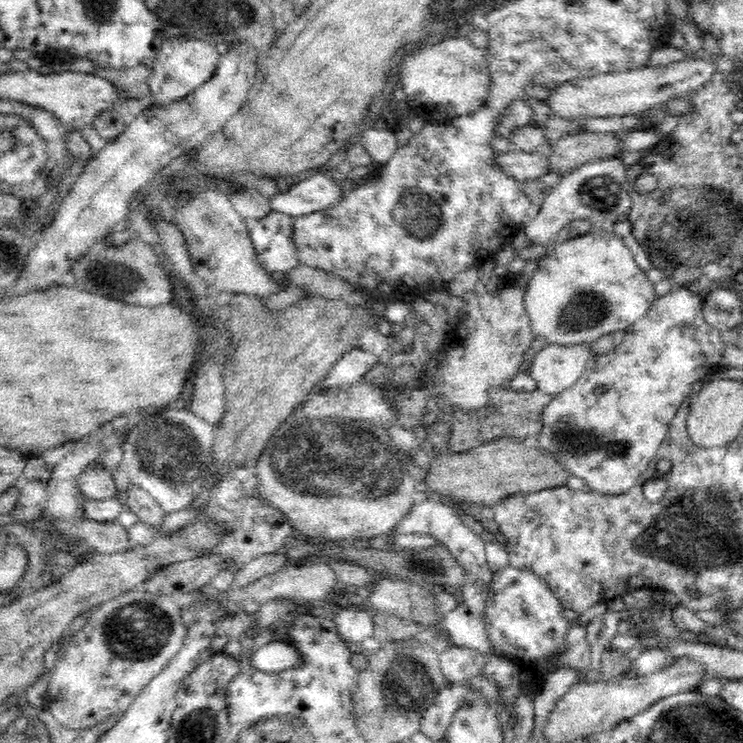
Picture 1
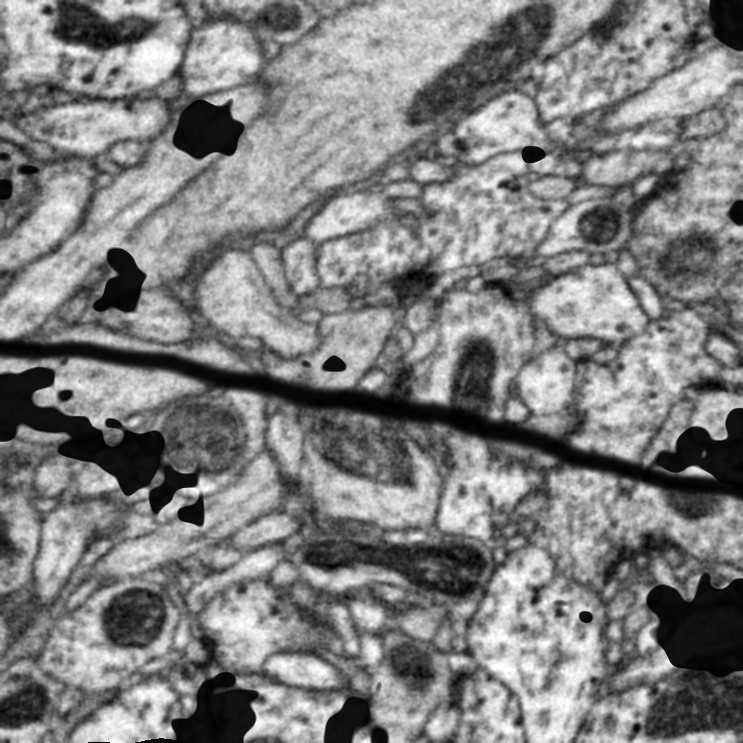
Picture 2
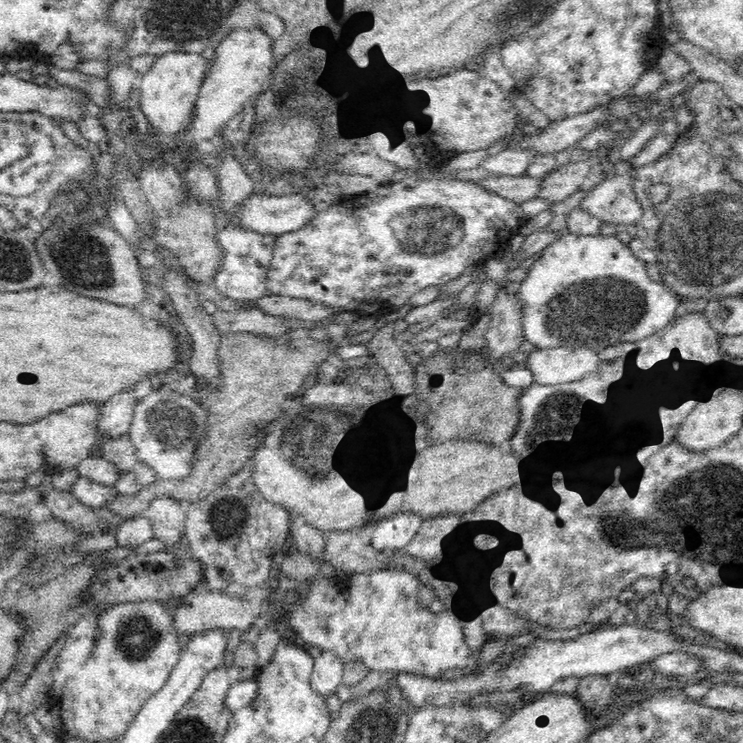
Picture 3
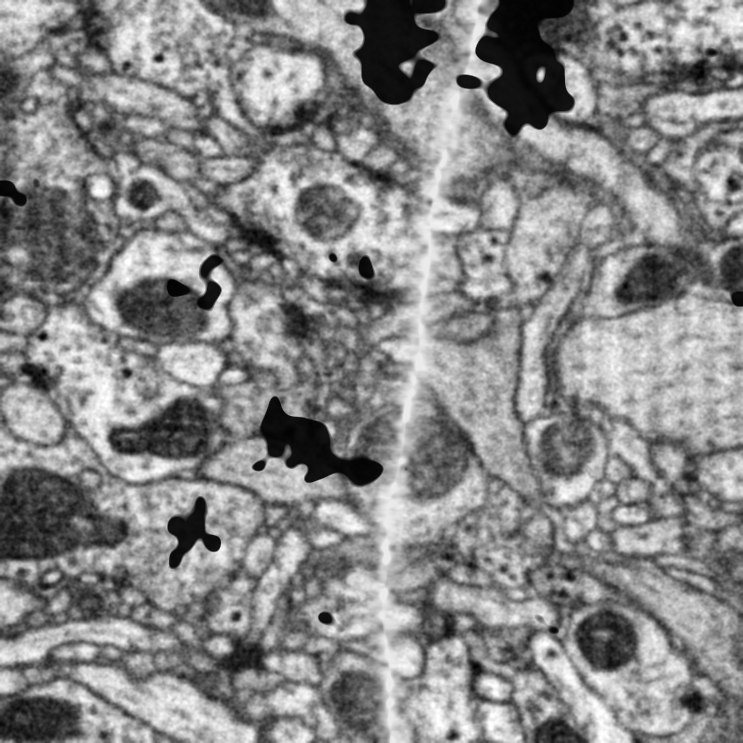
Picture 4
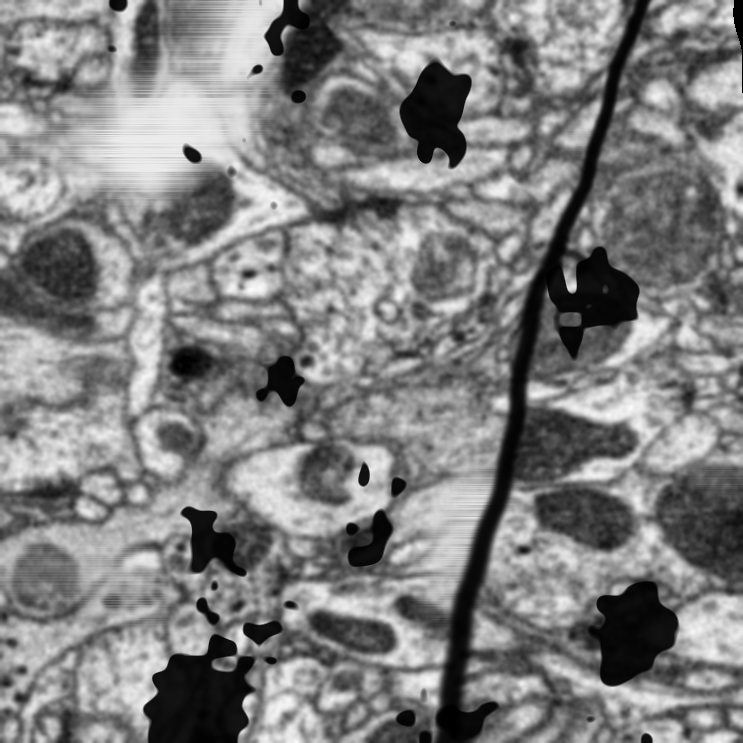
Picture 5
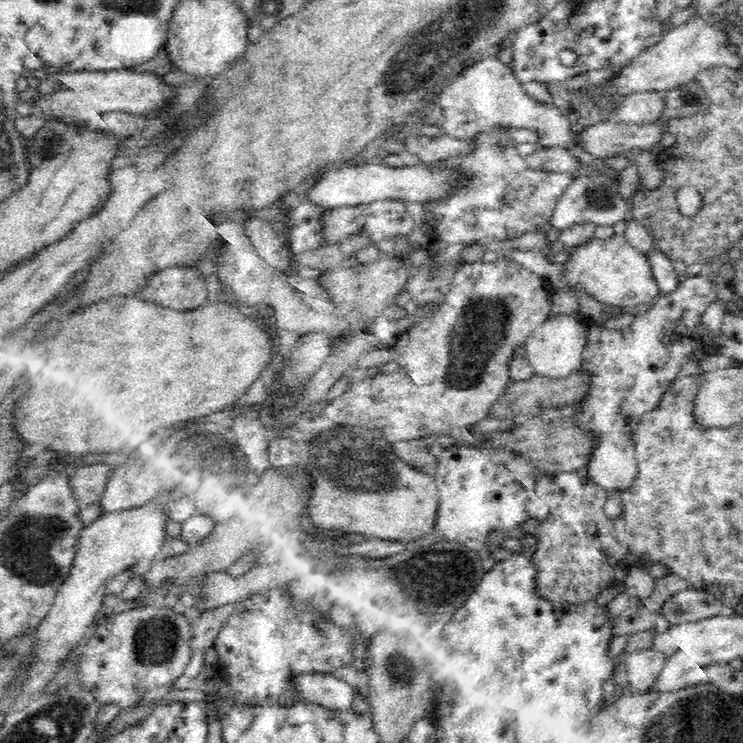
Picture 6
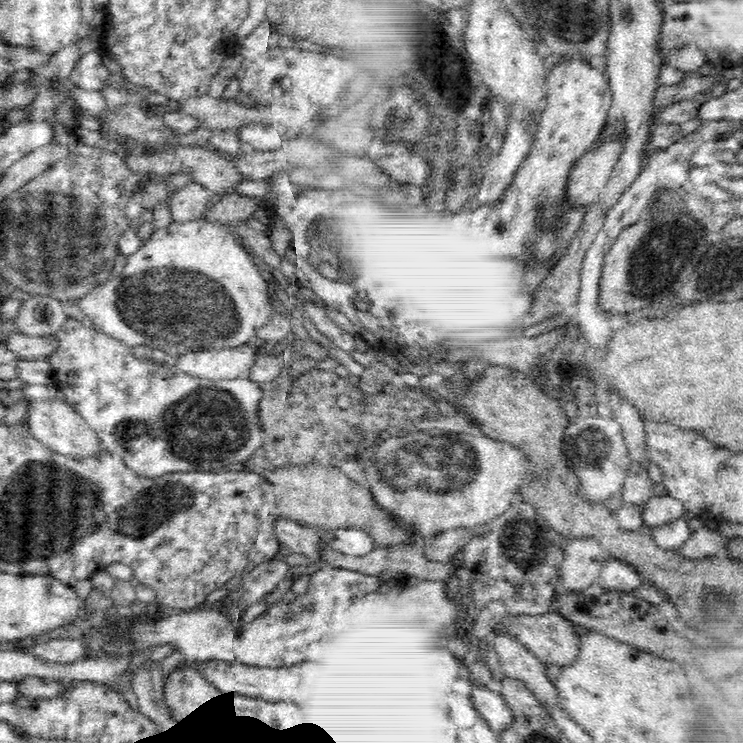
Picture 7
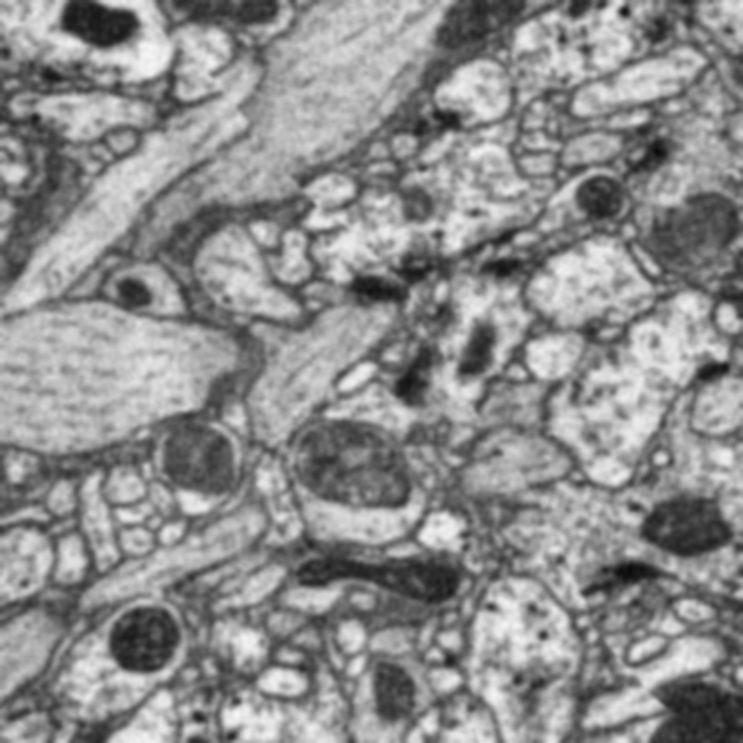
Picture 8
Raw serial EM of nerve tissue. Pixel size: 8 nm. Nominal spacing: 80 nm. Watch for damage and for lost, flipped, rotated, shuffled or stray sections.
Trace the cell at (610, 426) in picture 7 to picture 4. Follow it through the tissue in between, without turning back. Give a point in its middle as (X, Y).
(566, 455)

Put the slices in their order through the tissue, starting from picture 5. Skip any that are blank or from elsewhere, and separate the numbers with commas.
5, 7, 3, 4, 1, 8, 2, 6

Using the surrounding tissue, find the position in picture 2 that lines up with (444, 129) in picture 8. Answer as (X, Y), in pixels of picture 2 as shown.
(454, 156)

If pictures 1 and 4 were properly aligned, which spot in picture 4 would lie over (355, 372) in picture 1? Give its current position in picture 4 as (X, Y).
(392, 360)

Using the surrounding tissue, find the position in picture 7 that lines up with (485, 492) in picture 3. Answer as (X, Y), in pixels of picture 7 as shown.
(269, 477)

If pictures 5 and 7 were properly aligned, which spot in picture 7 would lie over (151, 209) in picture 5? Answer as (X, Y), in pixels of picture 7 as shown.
(597, 205)

